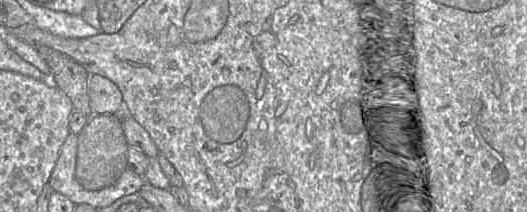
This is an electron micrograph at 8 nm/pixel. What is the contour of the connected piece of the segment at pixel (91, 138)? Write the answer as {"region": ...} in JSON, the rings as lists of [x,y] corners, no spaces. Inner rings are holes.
{"region":[[[114,114],[91,116],[77,134],[77,160],[75,176],[80,185],[89,191],[98,191],[113,185],[127,168],[127,151],[122,118]]]}

